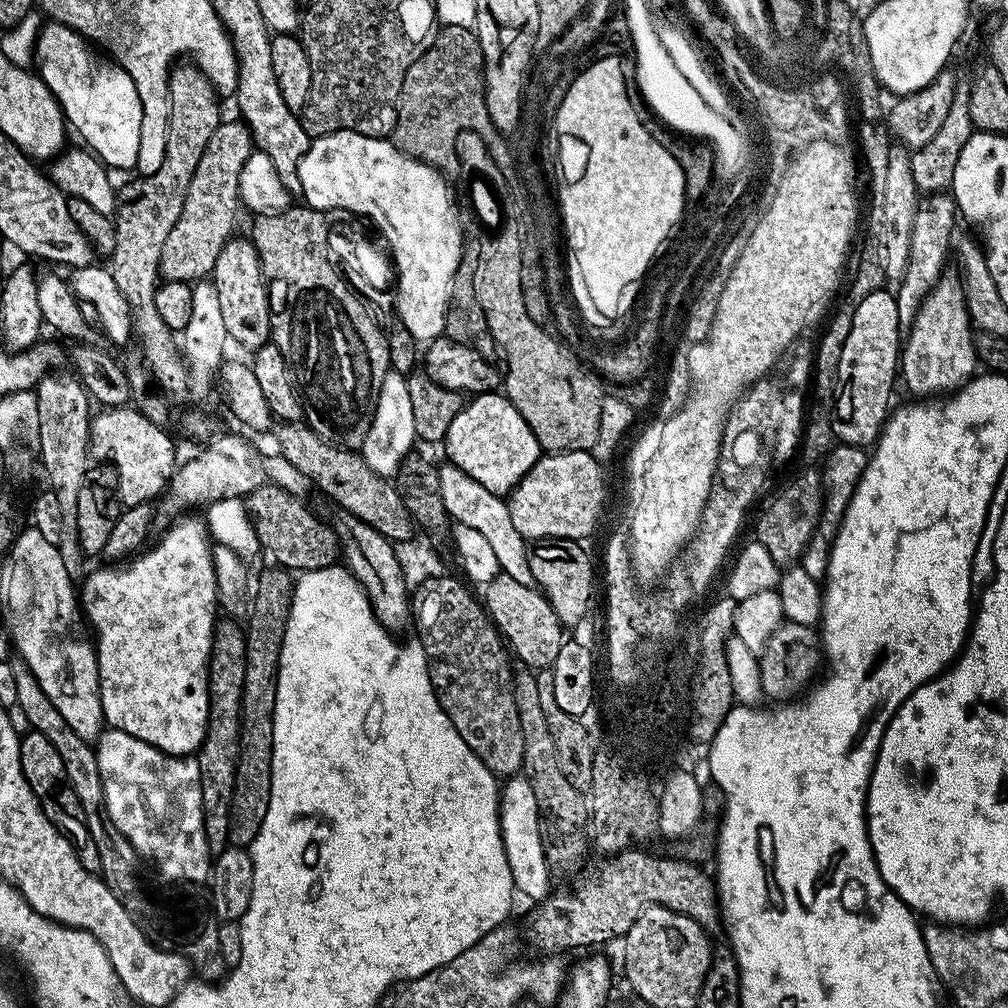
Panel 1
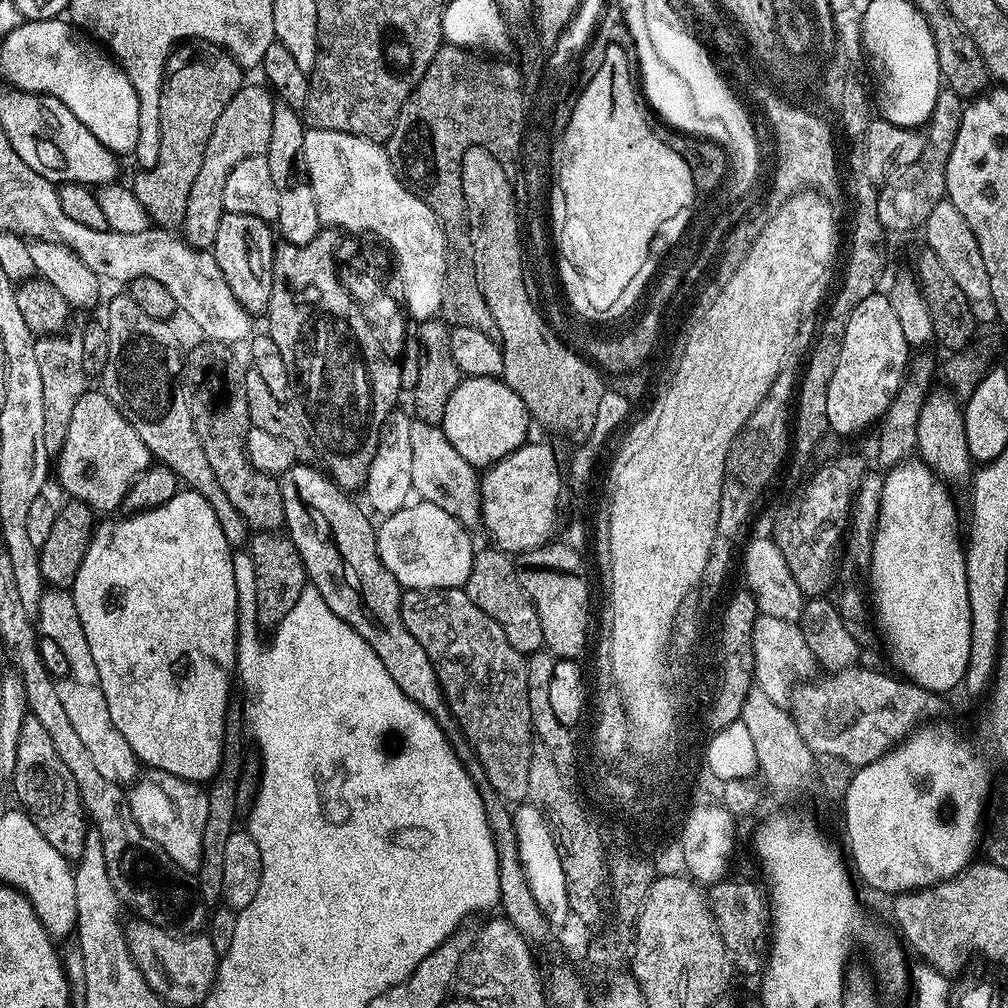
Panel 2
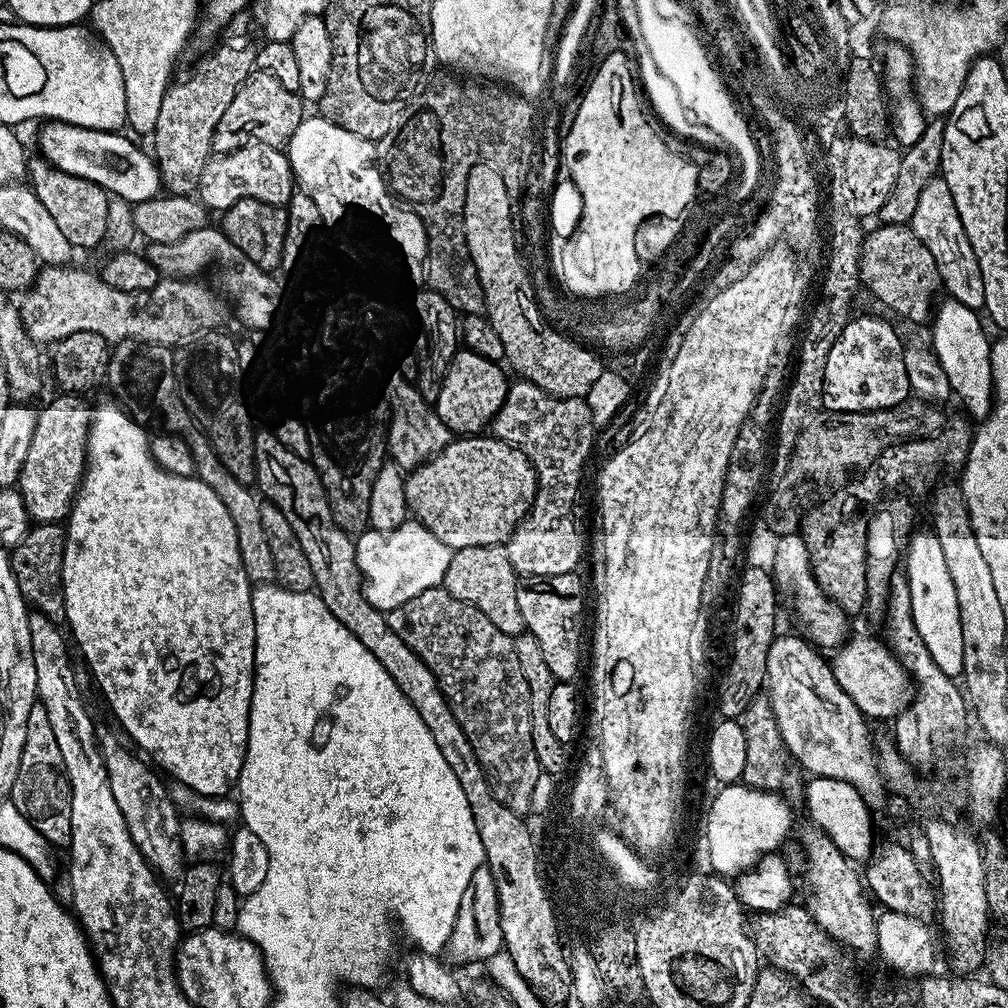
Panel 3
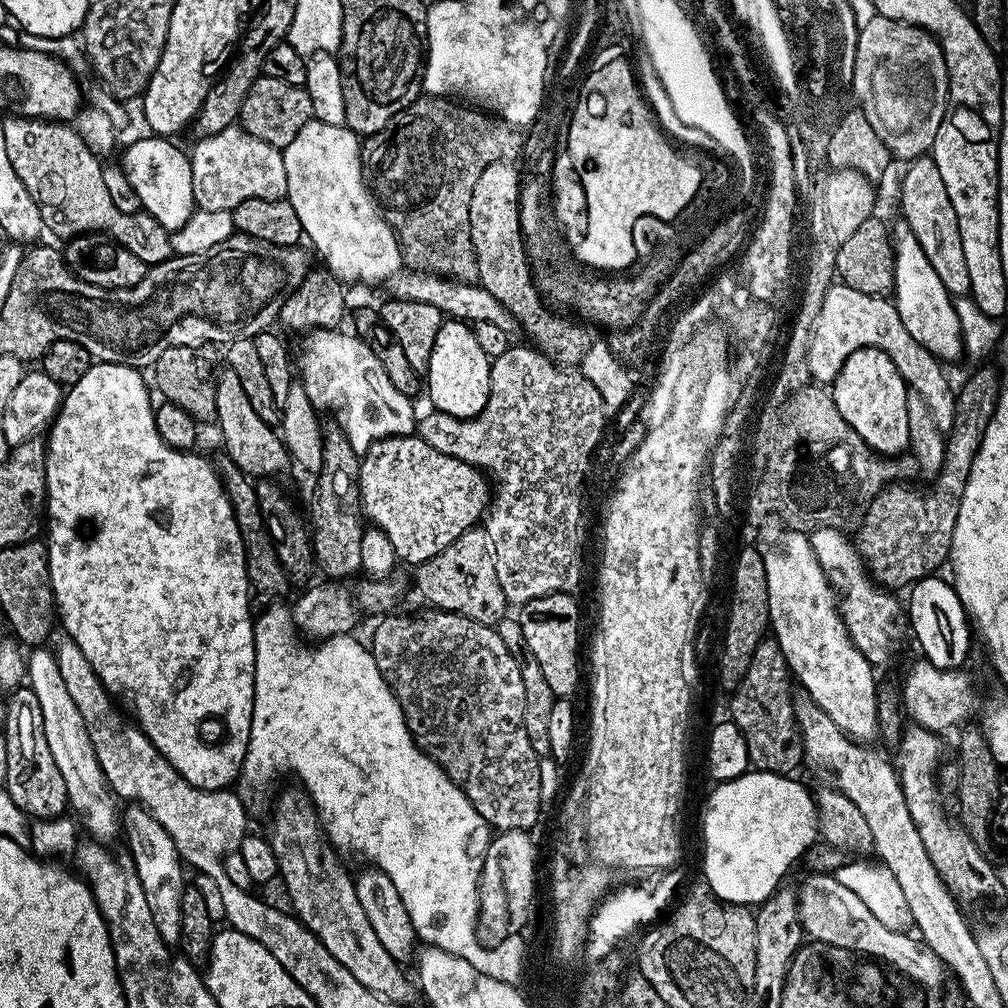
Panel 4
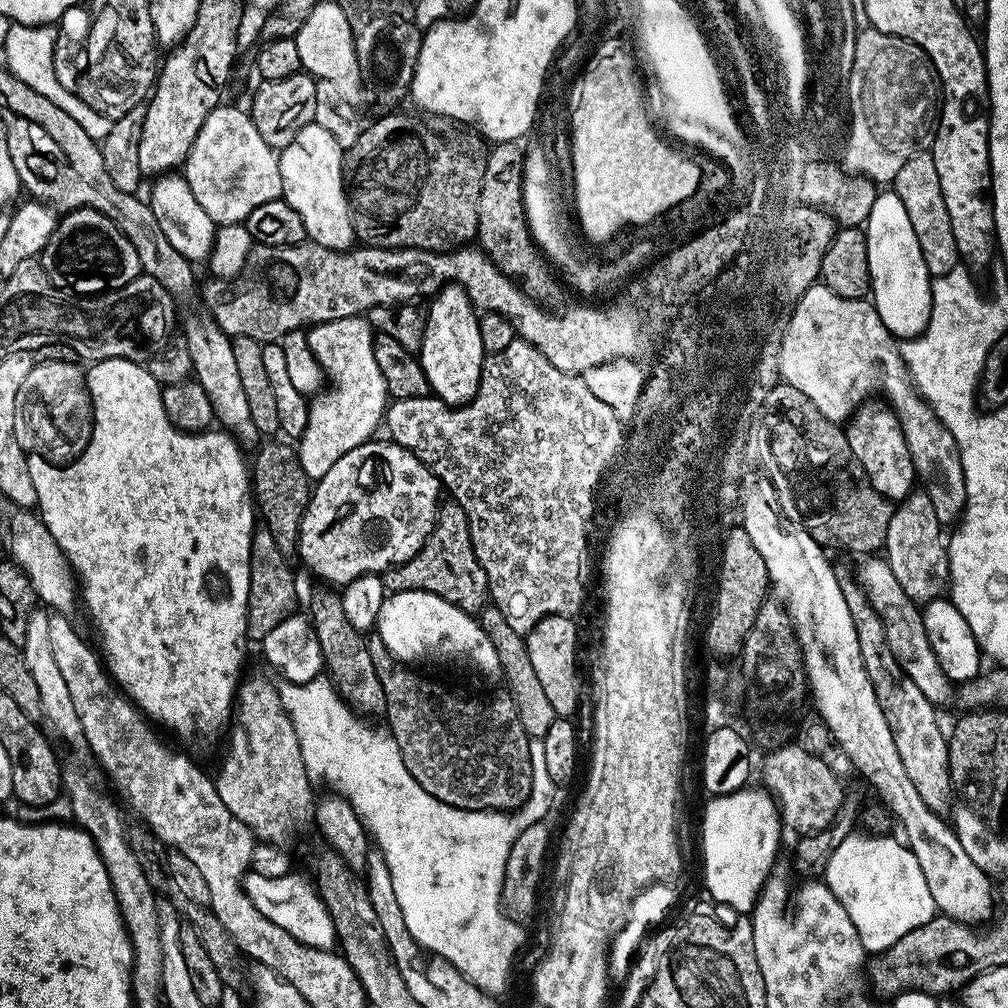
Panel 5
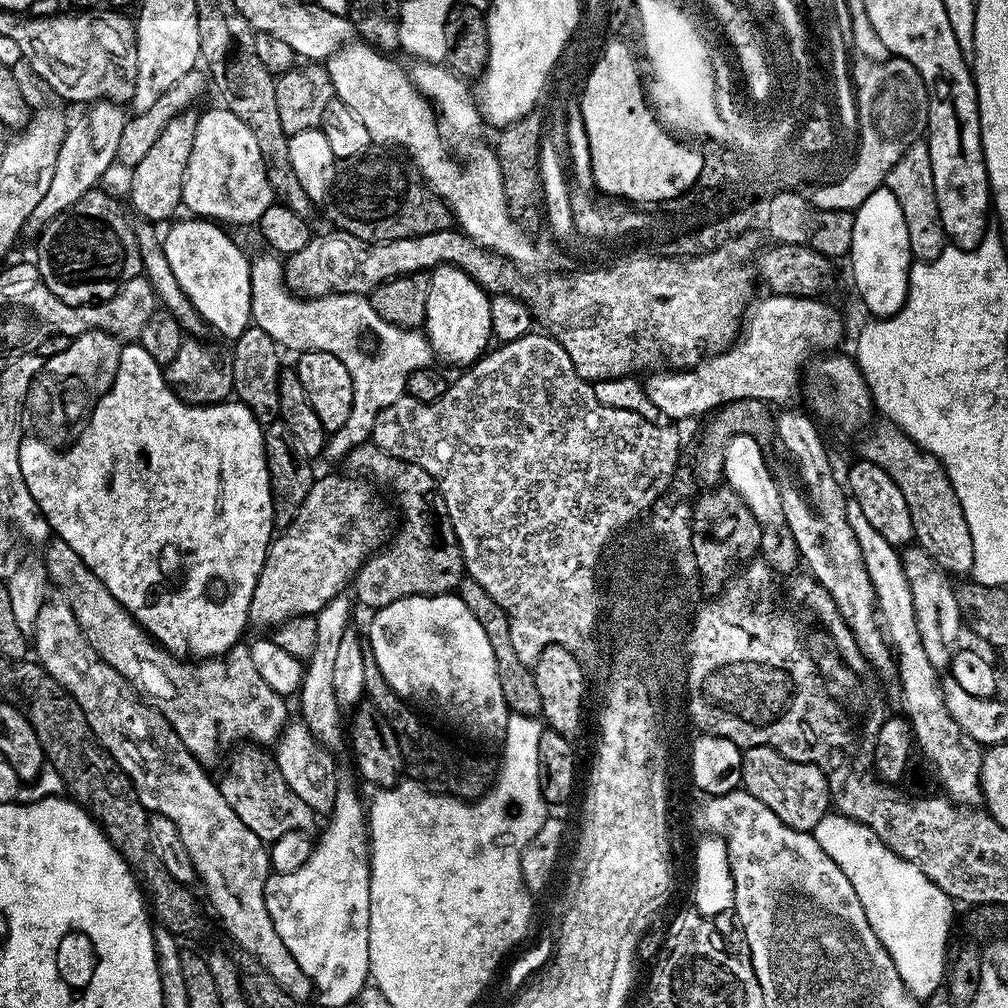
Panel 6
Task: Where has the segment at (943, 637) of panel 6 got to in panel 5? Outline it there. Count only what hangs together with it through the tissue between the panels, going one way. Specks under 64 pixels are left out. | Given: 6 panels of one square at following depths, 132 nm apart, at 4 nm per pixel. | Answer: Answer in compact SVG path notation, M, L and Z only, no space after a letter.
M923 488L913 489L893 509L882 556L887 560L890 570L894 570L894 578L898 578L902 590L906 590L908 597L920 606L943 597L950 584L948 544L942 542L942 531L944 530L935 513L934 504Z

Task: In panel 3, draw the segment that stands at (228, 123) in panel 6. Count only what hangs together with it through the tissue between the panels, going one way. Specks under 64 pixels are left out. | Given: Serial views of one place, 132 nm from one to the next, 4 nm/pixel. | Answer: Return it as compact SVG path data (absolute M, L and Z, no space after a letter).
M247 144L233 152L216 154L202 170L198 200L208 210L223 210L234 202L254 198L281 206L287 205L294 191L294 177L287 155L269 144Z

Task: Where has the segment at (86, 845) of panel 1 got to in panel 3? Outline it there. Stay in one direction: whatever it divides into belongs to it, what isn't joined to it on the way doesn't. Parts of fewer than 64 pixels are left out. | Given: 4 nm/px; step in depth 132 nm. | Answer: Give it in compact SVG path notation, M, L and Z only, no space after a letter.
M39 702L30 710L30 718L26 718L26 747L22 749L22 762L18 762L18 778L14 778L14 786L10 793L12 805L46 838L50 846L57 849L67 849L72 843L70 838L70 782L68 775L64 772L62 754L58 751L58 741L54 739L54 730L50 726L50 717L46 715L46 710Z

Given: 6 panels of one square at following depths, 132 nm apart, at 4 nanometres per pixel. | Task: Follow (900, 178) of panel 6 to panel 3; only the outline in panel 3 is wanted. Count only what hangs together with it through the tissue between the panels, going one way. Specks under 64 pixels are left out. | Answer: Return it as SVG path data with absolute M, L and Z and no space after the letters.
M937 174L918 198L918 210L914 210L912 232L934 254L934 262L938 266L938 274L943 291L949 297L967 308L983 309L982 274L978 270L978 258L974 258L974 250L970 246L970 238L966 238L966 230L962 230L962 218L958 218L958 206L954 206L954 194L950 194L950 186L946 186L943 176Z

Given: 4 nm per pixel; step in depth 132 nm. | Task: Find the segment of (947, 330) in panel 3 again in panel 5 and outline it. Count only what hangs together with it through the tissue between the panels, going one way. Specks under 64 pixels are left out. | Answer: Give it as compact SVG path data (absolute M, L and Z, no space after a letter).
M895 190L884 191L877 195L868 222L862 228L866 238L870 299L892 336L901 341L912 340L921 336L930 322L934 278L926 270L922 246L918 246L918 238L914 234L914 226L910 226L906 206L902 206L902 198L898 198Z

